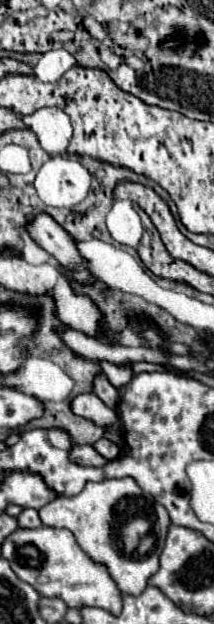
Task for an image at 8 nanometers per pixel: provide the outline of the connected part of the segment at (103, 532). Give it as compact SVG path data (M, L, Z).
M124 477L124 479L104 479L104 481L100 481L100 483L90 483L90 481L88 481L86 487L82 489L82 493L78 493L78 495L74 495L74 497L58 497L58 499L50 501L48 505L44 505L38 513L40 513L40 519L42 519L44 525L70 529L70 531L74 533L78 545L84 549L84 553L88 553L94 561L104 563L104 565L108 567L108 571L110 571L112 579L116 581L116 585L120 587L120 591L126 593L126 595L134 595L134 597L136 597L138 593L142 593L142 591L148 587L148 579L158 571L158 555L160 555L166 540L166 537L164 537L162 547L158 547L158 545L155 544L155 550L146 553L146 555L138 555L138 557L136 557L136 555L122 555L120 549L116 547L116 543L114 543L114 507L116 507L116 503L118 503L120 499L133 496L140 497L141 495L142 490L136 485L136 481L134 481L132 477Z

